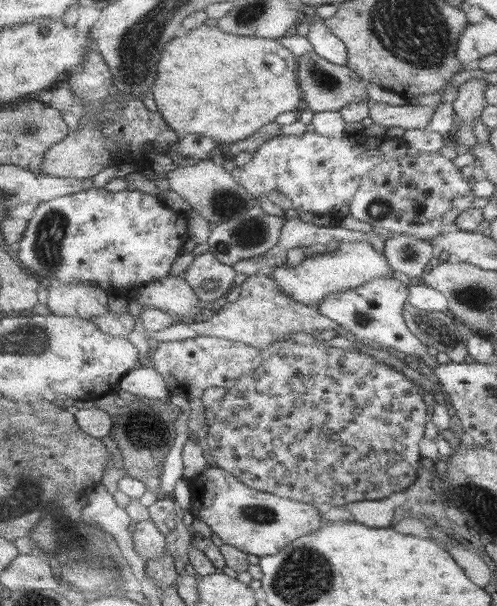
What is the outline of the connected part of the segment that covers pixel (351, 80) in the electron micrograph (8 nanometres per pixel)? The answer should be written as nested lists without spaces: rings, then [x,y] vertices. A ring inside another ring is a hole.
[[[312,51],[298,58],[299,69],[297,74],[299,84],[304,93],[303,106],[312,109],[314,113],[324,111],[338,111],[352,105],[353,103],[362,103],[368,98],[368,81],[360,77],[359,73],[350,69],[346,64],[340,65],[332,63],[324,57]]]

